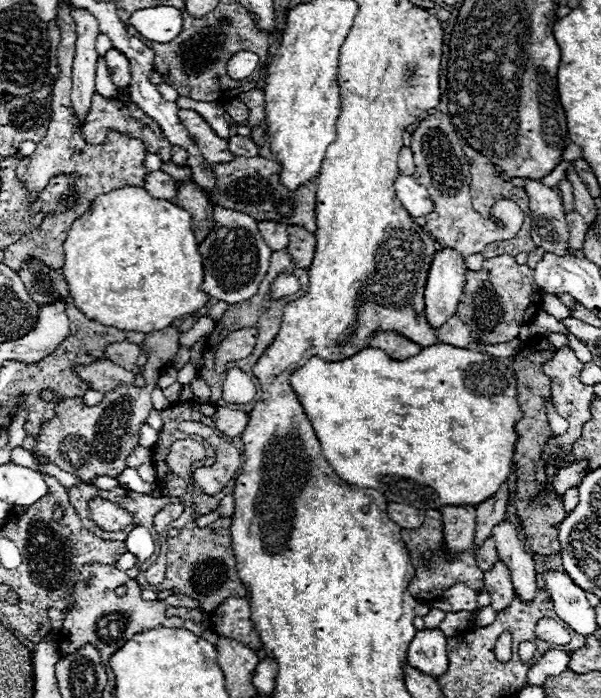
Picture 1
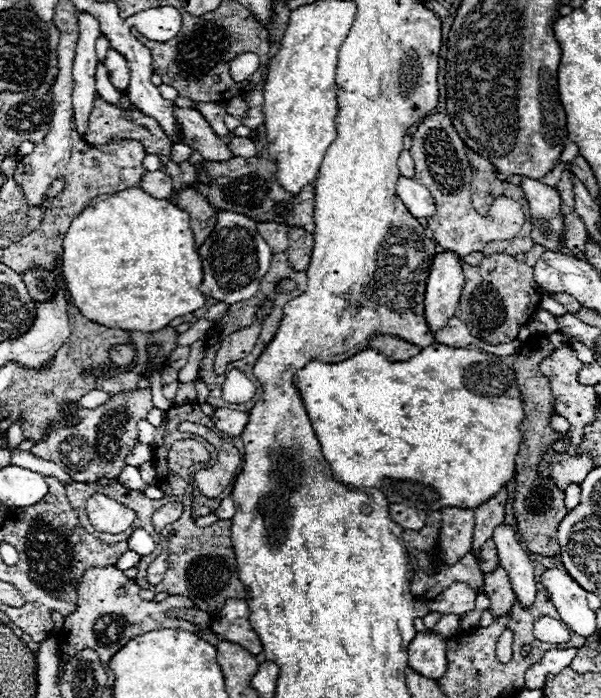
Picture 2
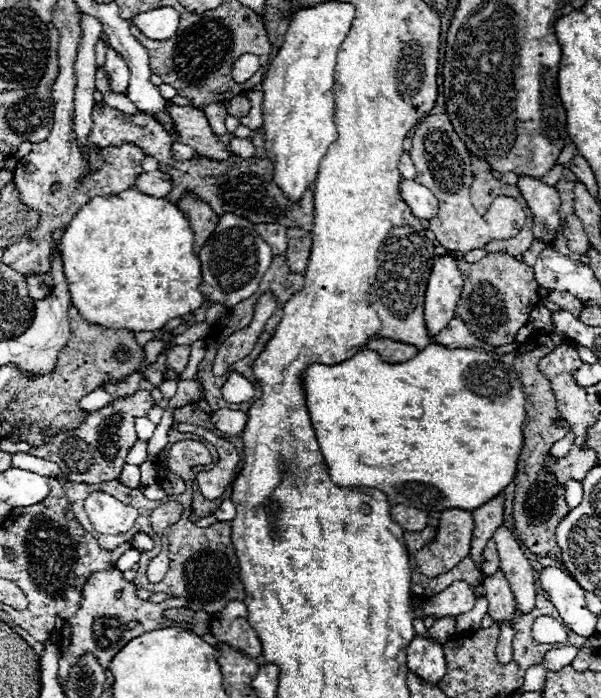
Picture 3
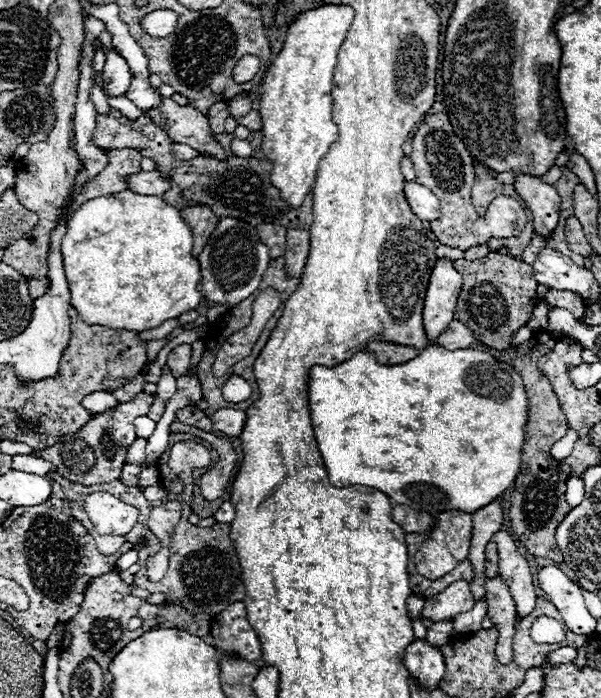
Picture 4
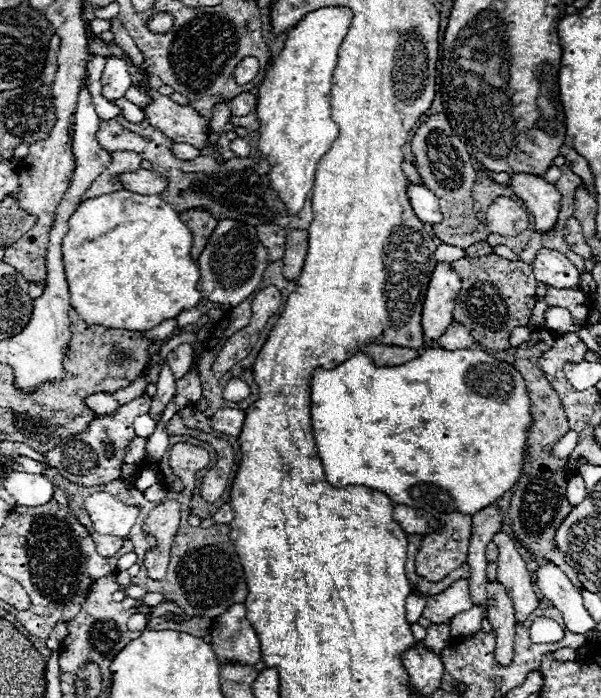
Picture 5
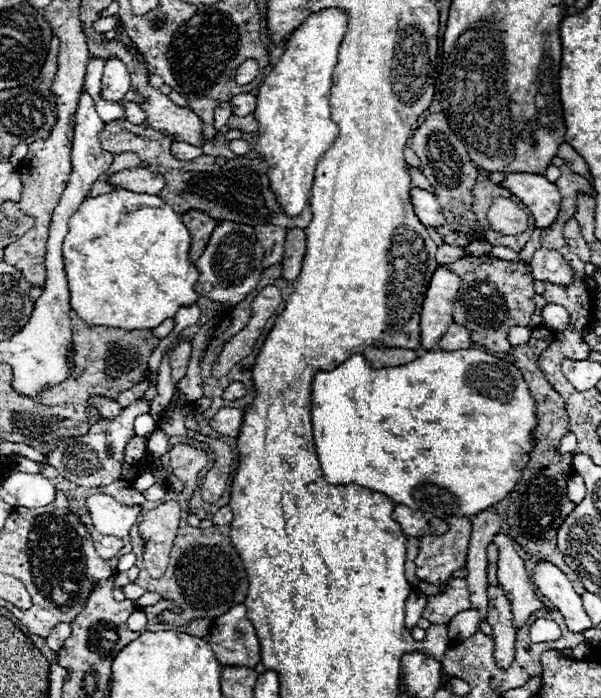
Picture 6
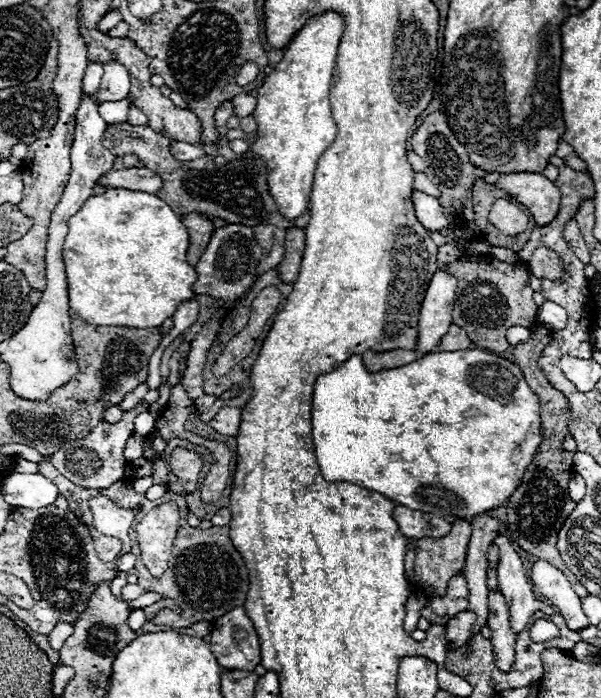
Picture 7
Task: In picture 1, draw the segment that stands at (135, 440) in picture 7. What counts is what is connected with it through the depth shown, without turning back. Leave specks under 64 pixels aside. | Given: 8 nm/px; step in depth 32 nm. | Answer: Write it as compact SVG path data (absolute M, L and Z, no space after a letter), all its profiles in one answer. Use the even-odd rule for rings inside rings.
M138 446L138 448L128 456L128 466L130 466L130 468L138 468L140 464L144 464L144 462L150 460L150 458L152 458L152 452L146 450L146 448L142 448L142 446Z

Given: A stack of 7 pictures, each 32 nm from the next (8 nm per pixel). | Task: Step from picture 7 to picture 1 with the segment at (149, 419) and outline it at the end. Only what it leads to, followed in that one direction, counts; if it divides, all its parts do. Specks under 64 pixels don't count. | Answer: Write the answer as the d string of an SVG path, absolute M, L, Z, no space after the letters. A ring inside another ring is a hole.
M144 424L144 426L142 426L142 434L140 434L140 444L142 444L144 448L152 448L154 442L156 442L156 438L158 438L158 432L156 432L152 426Z

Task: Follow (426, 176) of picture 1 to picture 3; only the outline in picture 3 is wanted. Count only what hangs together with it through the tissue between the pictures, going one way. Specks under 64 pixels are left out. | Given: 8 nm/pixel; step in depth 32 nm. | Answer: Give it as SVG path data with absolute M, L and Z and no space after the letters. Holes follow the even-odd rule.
M432 114L426 116L424 122L416 128L412 136L412 150L410 156L416 164L416 178L418 184L430 188L430 192L438 200L438 216L430 220L430 230L434 232L440 246L448 250L456 250L462 256L470 250L484 248L490 240L508 240L514 238L522 226L526 224L524 208L514 198L502 200L502 220L484 220L478 216L472 202L470 202L470 186L472 186L472 164L470 154L454 132L450 118L446 114Z

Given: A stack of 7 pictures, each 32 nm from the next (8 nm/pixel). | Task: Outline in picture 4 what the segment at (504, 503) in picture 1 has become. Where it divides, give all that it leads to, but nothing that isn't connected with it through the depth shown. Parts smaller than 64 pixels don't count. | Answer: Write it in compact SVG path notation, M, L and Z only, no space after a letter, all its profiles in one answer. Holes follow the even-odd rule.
M496 498L494 502L482 506L480 510L476 510L472 514L474 530L472 530L472 546L470 546L468 558L470 558L470 562L474 564L474 570L476 570L474 582L470 582L470 590L472 590L474 600L486 598L486 590L484 590L484 580L486 580L486 574L484 574L484 562L486 562L484 548L492 540L494 532L502 526L502 520L504 520L504 516L502 516L500 498Z

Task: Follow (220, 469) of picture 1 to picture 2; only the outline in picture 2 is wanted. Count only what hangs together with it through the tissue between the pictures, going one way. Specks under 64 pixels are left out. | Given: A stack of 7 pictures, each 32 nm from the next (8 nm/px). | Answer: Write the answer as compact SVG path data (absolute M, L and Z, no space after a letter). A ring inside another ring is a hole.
M184 422L184 424L178 426L178 430L180 432L198 434L198 436L202 436L204 440L208 440L216 448L216 452L218 452L216 463L210 468L197 471L194 475L194 481L197 487L202 490L202 494L208 496L208 498L216 498L234 480L236 470L238 470L238 466L242 462L240 460L240 452L232 444L228 444L226 440L222 440L220 436L216 436L206 426L202 430L198 430L196 424L186 424Z

